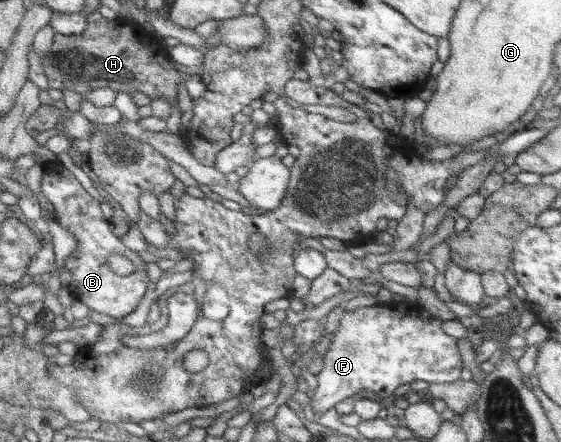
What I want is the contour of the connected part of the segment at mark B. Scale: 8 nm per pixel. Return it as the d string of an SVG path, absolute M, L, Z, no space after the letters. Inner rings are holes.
M57 165L55 171L49 169L47 173L41 174L39 191L53 206L55 223L75 237L74 250L79 249L77 258L72 257L70 253L63 264L63 269L68 271L70 277L68 291L86 305L89 311L103 313L119 320L132 319L132 312L149 281L145 271L146 262L141 260L136 252L123 246L120 237L113 235L108 219L105 219L100 211L100 203L81 188L71 173ZM113 254L130 259L136 264L136 270L131 275L115 275L107 265L107 258Z

